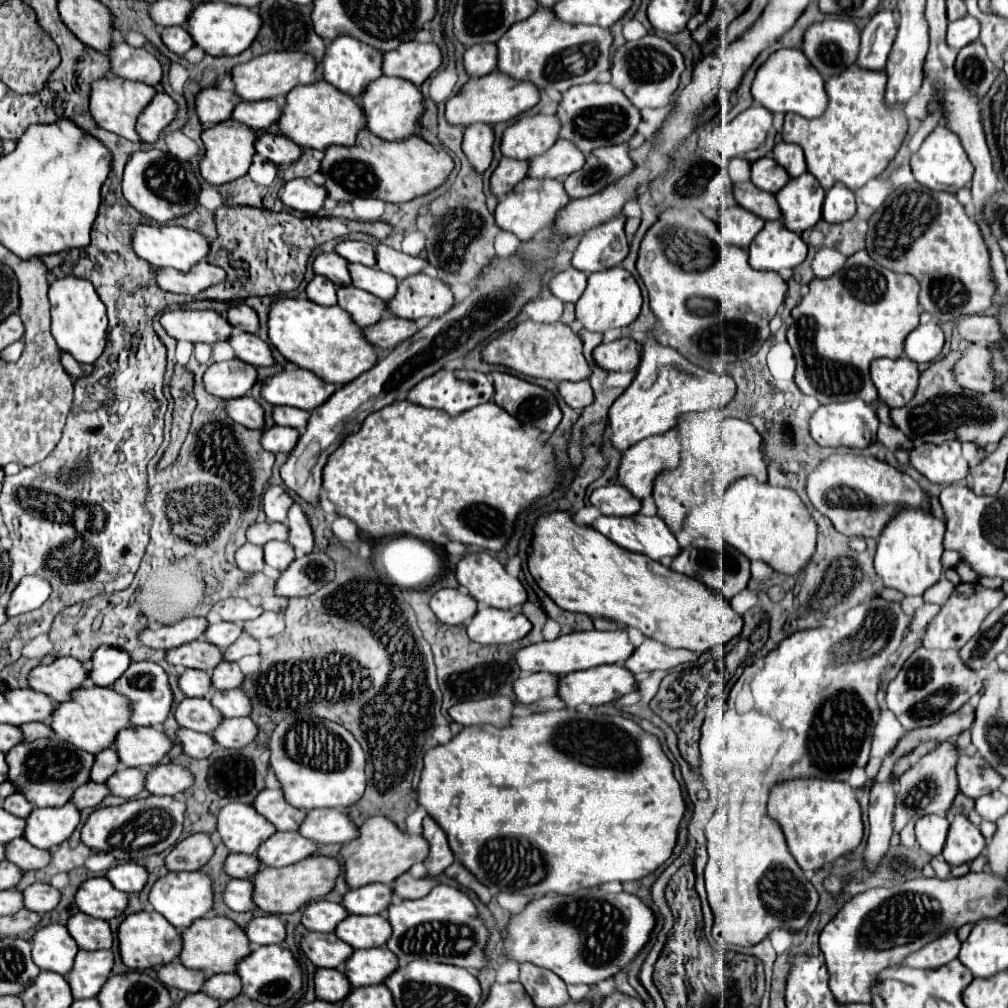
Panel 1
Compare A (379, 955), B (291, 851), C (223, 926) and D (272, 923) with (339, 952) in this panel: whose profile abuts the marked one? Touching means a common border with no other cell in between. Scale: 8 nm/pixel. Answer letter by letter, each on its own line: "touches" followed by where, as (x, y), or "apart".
A: touches (346, 958)
B: apart
C: apart
D: apart

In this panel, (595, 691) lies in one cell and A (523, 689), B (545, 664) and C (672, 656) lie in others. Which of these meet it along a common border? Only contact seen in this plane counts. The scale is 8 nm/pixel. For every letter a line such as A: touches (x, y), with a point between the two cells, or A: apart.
A: touches (557, 685)
B: touches (591, 667)
C: touches (627, 669)

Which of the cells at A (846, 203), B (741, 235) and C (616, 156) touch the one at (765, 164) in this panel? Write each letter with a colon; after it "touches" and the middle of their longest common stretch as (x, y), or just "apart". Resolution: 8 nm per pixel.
A: apart
B: apart
C: apart

